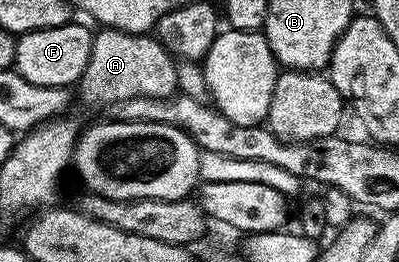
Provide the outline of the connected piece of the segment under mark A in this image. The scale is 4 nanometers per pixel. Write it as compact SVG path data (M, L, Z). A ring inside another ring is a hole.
M102 27L100 29L101 33L98 31L93 38L93 45L91 46L91 58L87 62L87 70L81 75L79 81L79 89L90 100L91 103L97 104L100 100L105 100L104 102L116 102L119 100L126 100L127 98L139 98L140 96L156 96L158 98L168 98L177 92L177 65L178 61L174 57L170 56L169 51L167 51L164 46L161 45L160 40L154 38L149 34L138 34L135 32L120 32L114 28Z

